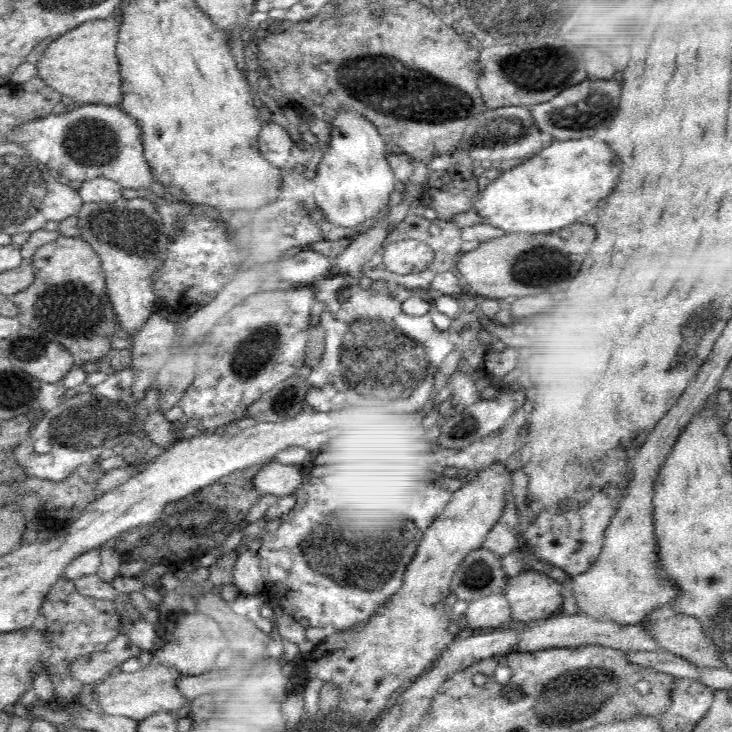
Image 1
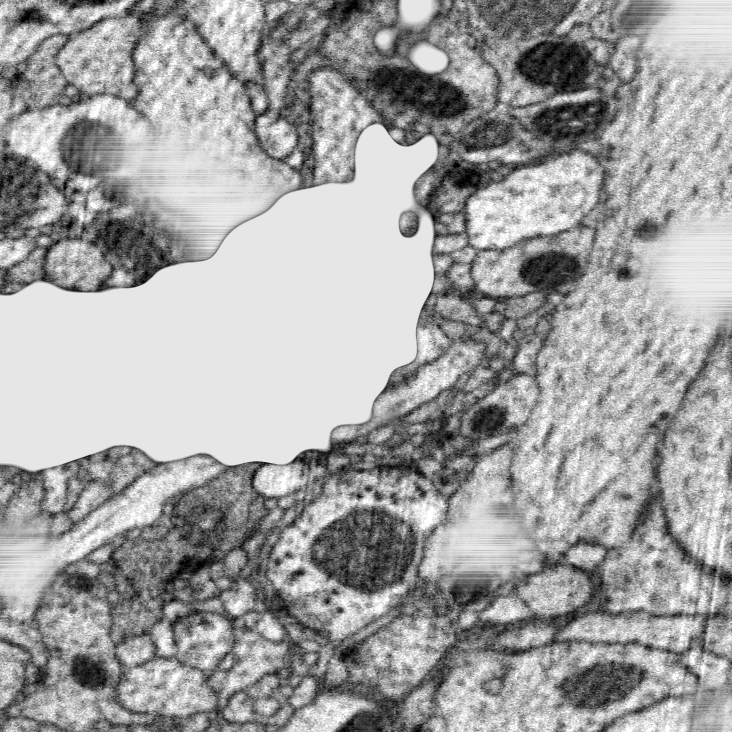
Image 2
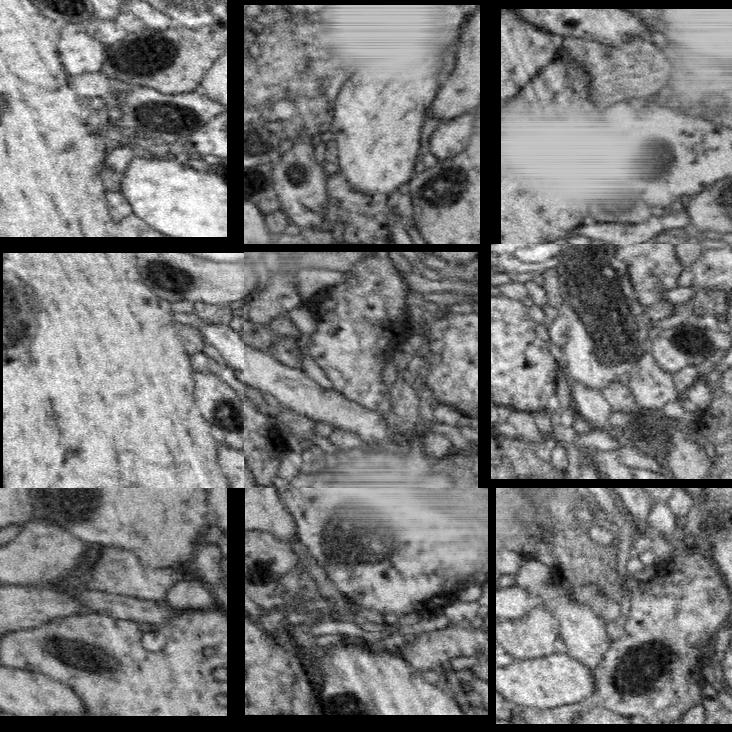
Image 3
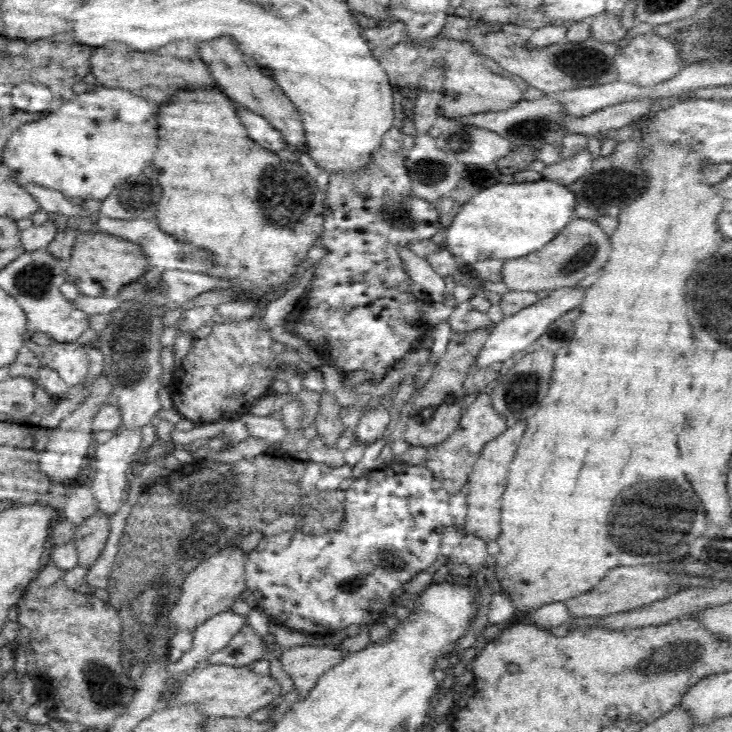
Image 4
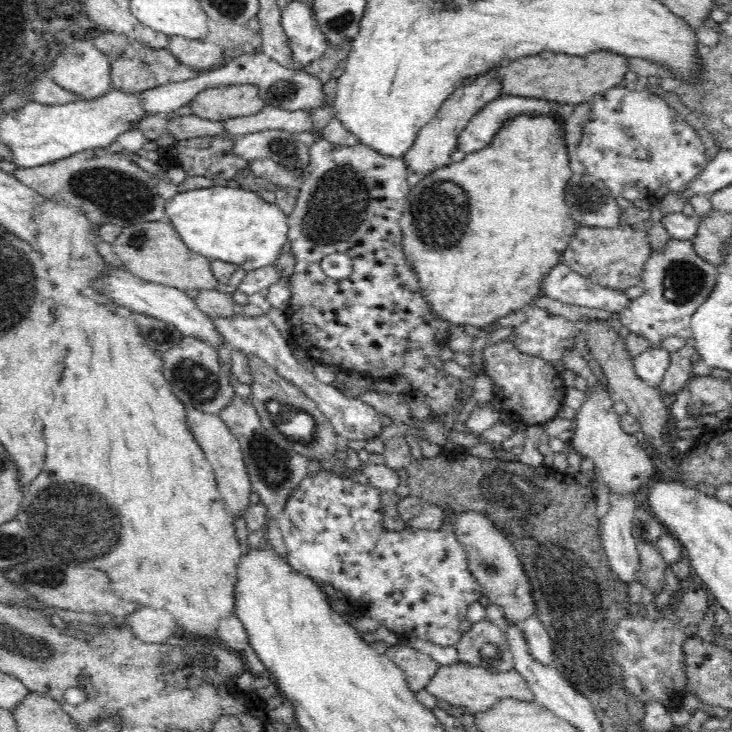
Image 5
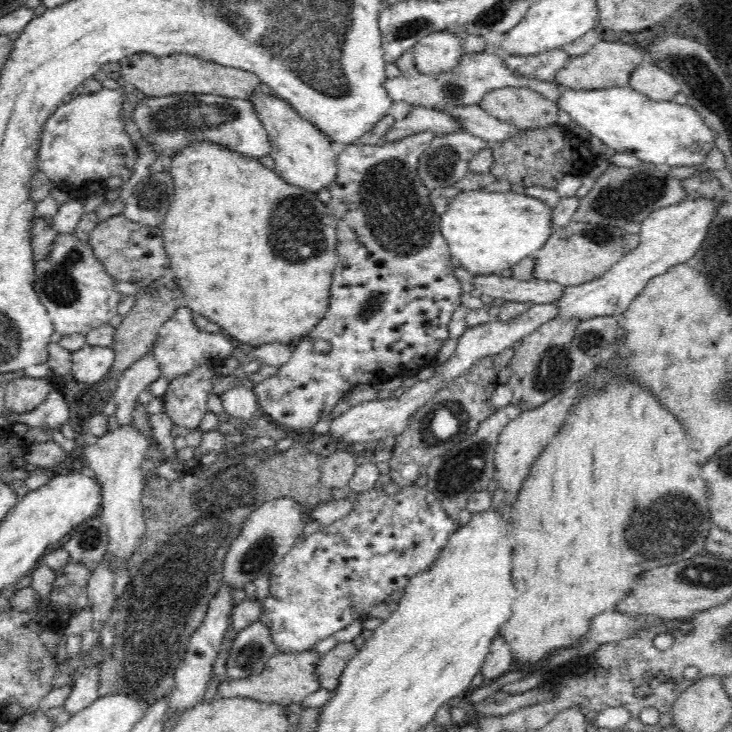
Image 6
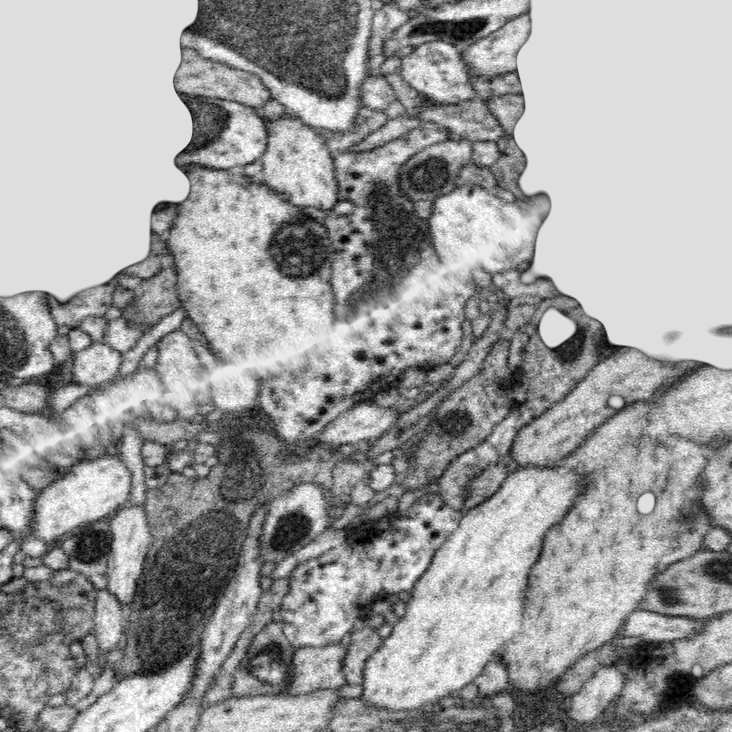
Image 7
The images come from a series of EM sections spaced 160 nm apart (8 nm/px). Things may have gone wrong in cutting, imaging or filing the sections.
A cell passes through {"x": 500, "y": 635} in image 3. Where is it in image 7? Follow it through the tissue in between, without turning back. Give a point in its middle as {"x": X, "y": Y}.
{"x": 266, "y": 669}

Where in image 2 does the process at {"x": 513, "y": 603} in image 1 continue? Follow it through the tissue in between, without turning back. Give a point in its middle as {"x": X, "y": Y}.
{"x": 555, "y": 591}

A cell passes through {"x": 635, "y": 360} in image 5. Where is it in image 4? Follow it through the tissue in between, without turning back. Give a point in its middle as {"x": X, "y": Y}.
{"x": 71, "y": 361}

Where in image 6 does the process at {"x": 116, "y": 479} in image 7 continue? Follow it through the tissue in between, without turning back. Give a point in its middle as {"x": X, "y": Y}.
{"x": 41, "y": 518}

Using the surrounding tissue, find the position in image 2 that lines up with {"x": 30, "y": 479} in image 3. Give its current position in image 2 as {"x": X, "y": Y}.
{"x": 704, "y": 470}

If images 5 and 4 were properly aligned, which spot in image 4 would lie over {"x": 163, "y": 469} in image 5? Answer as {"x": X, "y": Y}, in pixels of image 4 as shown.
{"x": 568, "y": 469}

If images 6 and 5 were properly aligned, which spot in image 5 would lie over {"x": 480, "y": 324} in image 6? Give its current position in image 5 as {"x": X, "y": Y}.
{"x": 251, "y": 324}

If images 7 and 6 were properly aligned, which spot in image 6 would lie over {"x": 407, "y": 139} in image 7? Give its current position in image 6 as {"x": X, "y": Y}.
{"x": 413, "y": 136}

